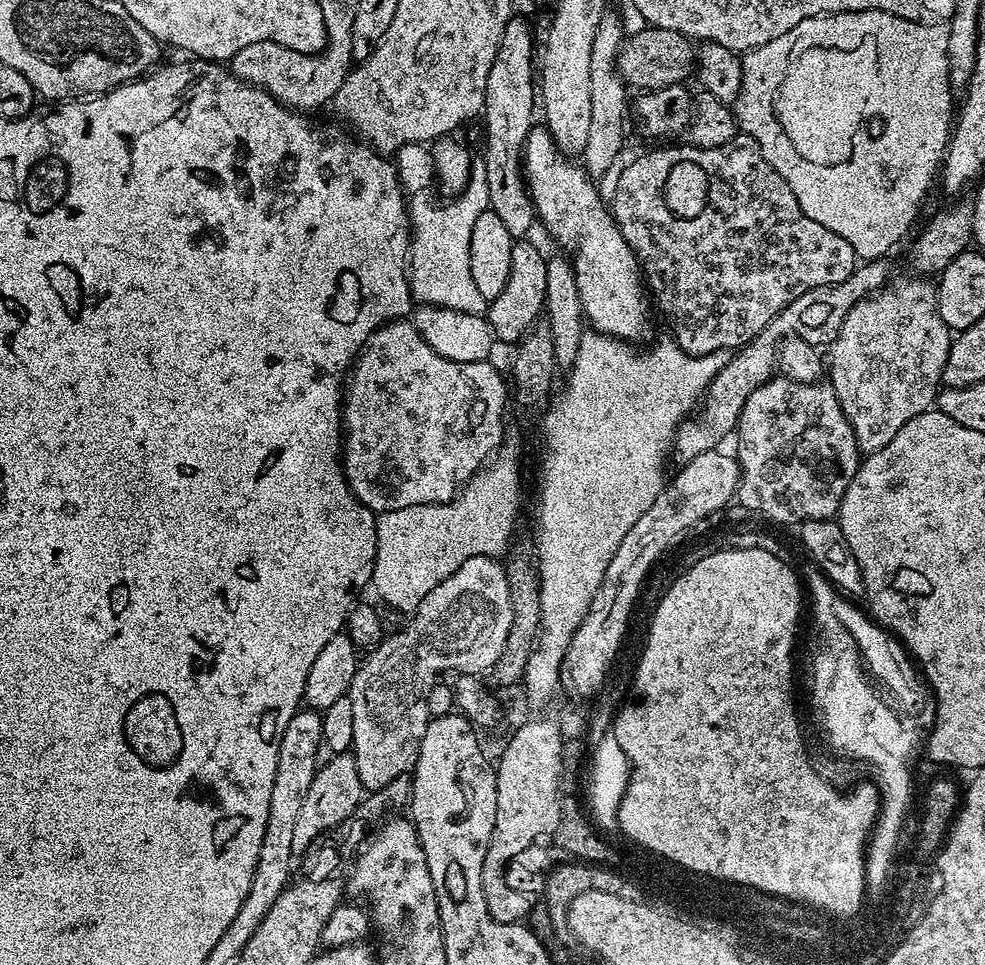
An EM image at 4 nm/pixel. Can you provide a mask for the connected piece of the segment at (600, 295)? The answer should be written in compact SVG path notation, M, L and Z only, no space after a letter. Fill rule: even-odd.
M544 126L533 127L529 134L522 167L539 223L544 223L545 230L565 248L563 251L572 261L583 319L606 336L629 342L642 339L648 328L648 304L650 308L646 277L626 238L622 238L605 197L603 200L592 185L593 177L575 159L567 158L556 148Z

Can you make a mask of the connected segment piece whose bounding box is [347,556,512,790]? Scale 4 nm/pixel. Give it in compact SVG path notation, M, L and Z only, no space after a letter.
M491 556L466 558L466 562L462 562L462 566L458 566L458 570L454 570L454 574L450 574L442 582L438 582L438 586L434 586L434 590L430 590L426 595L419 597L415 612L411 613L405 620L408 621L401 626L400 632L389 631L384 639L365 655L368 657L365 660L363 657L357 663L356 673L352 679L352 684L348 688L347 695L350 698L350 706L354 706L354 738L352 739L350 754L358 766L358 778L364 784L365 789L368 790L379 790L386 787L390 782L400 780L403 777L403 772L405 771L405 775L413 767L416 750L420 747L420 739L424 732L420 728L420 708L404 708L404 688L412 688L412 684L416 684L416 680L412 680L412 672L416 672L416 676L420 676L420 668L424 668L424 672L432 672L439 677L444 669L457 668L460 672L484 674L492 669L494 662L498 662L498 657L506 646L506 637L510 634L510 622L512 621L510 586L506 582L506 570L503 563Z

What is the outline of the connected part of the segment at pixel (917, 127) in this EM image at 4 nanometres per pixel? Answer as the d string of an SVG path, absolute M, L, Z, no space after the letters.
M866 10L865 12L836 12L832 16L815 16L806 18L794 26L794 30L786 30L770 42L745 52L742 56L742 86L740 95L734 101L736 123L739 131L745 136L754 138L770 166L786 178L790 190L794 190L794 198L798 198L798 206L806 214L806 218L814 218L814 222L826 226L826 230L834 230L850 246L854 246L857 257L861 261L878 260L887 257L887 252L907 234L932 188L932 179L937 179L938 171L944 162L944 152L948 149L948 137L954 127L954 89L948 77L948 47L950 34L947 23L919 24L906 18L898 18L889 12Z

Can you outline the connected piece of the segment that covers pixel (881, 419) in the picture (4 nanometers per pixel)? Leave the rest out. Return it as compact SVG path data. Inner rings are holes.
M907 275L893 284L892 281L885 283L880 291L858 301L826 352L827 379L854 430L856 444L864 454L882 450L882 446L886 446L890 438L910 422L910 418L933 407L936 394L942 387L946 358L952 349L954 336L946 322L942 322L937 285L931 279Z

